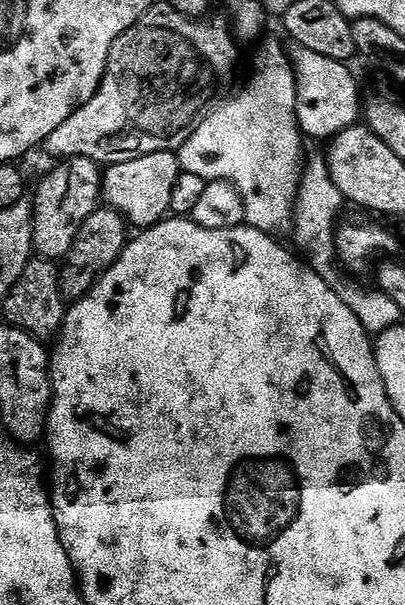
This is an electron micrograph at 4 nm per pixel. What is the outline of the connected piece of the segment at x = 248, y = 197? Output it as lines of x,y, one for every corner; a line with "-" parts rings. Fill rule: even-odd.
276,40
266,41
254,60
254,74
248,84
233,97
231,95
206,115
196,132
177,151
178,165
185,173
195,174
213,182
230,182
241,194
245,206
245,225
263,230
265,234
277,235
294,220
294,199
297,197
302,133
295,114
295,74
289,51

